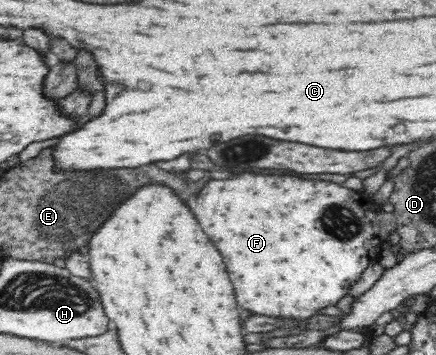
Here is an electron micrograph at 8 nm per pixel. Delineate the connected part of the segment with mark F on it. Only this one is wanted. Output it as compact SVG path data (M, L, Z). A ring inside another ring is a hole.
M240 172L234 176L228 176L224 180L208 180L204 188L196 196L196 208L194 214L202 226L202 230L210 236L210 240L218 246L220 254L226 262L226 272L230 276L230 282L234 286L236 300L242 308L274 317L294 317L296 319L308 319L314 316L317 309L322 307L334 306L338 300L346 296L348 289L358 278L360 274L379 259L382 248L386 240L380 238L378 226L372 224L366 216L366 212L378 212L377 208L368 210L368 206L376 207L376 203L366 192L354 191L347 187L328 182L328 180L304 180L298 176L278 176L278 174L254 174L254 172Z

